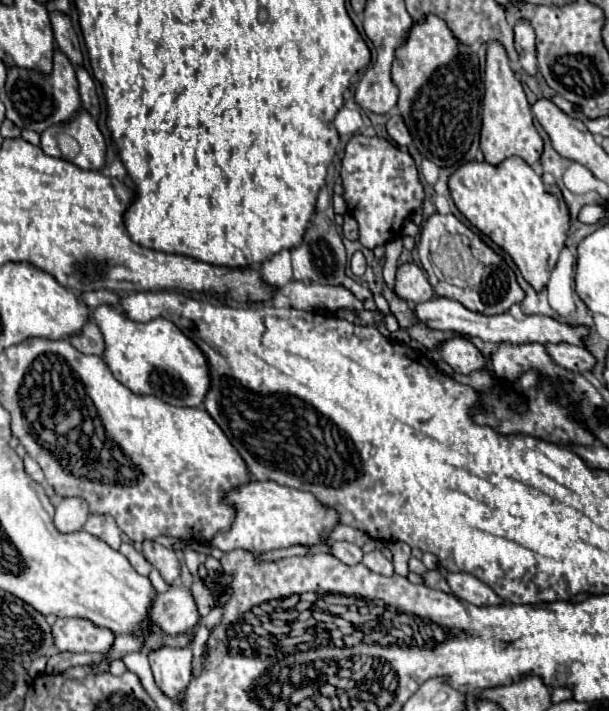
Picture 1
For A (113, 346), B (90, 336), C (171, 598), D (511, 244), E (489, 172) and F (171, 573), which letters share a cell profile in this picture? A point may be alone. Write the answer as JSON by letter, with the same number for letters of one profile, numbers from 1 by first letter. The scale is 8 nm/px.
{"A":1,"B":2,"C":3,"D":4,"E":4,"F":5}

